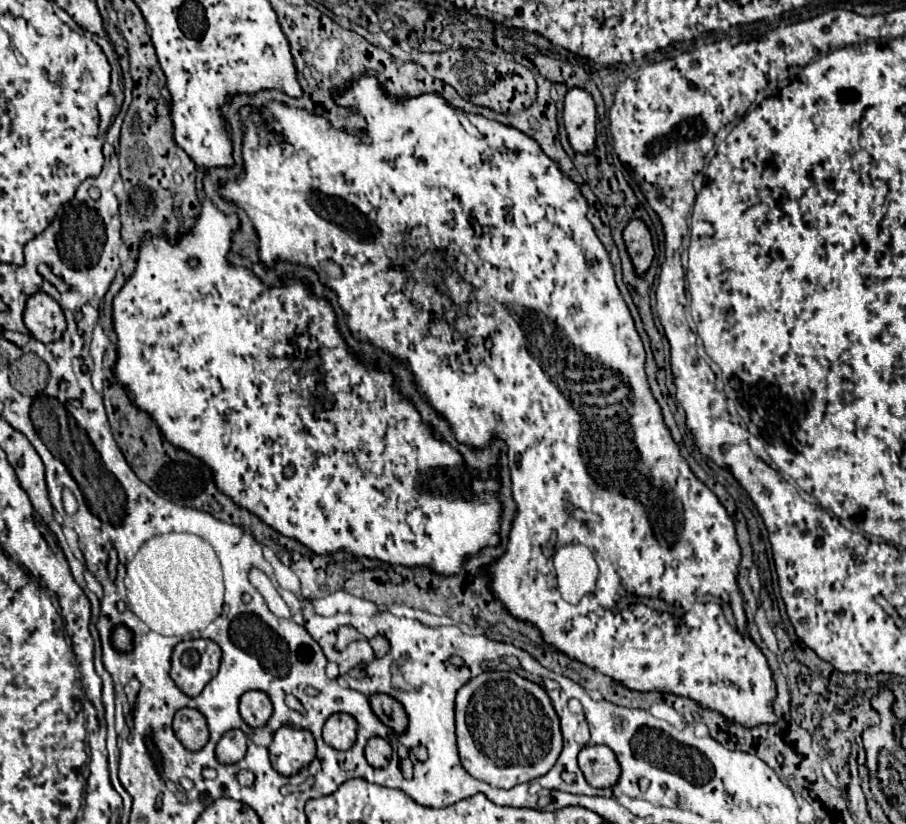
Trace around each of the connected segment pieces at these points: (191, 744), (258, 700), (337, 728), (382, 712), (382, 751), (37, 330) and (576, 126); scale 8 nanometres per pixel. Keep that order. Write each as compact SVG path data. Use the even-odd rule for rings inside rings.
M180 709L174 715L174 733L186 749L202 749L208 741L208 725L204 715L198 709Z
M248 691L240 699L240 715L252 727L264 727L272 717L272 703L262 691Z
M334 713L324 725L324 741L334 749L346 751L356 743L356 719L346 713Z
M376 693L370 697L370 705L386 727L390 727L394 733L404 733L404 729L408 727L408 717L404 707L396 699L392 699L390 695Z
M372 737L366 745L366 761L372 767L386 767L392 757L392 747L382 737Z
M34 293L26 301L24 325L42 343L52 343L62 337L66 329L66 319L60 305L46 293Z
M570 89L564 103L564 127L574 151L588 155L596 143L596 105L588 91Z

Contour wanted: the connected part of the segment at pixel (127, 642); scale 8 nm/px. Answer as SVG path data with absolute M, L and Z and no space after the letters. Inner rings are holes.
M116 625L116 627L112 629L112 635L110 635L114 649L116 649L116 651L122 651L122 653L132 651L132 637L134 637L134 633L132 633L132 629L128 629L126 625Z

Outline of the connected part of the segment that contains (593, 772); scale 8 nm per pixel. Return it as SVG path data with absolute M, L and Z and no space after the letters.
M588 745L578 757L580 769L592 787L612 787L620 779L620 763L606 745Z

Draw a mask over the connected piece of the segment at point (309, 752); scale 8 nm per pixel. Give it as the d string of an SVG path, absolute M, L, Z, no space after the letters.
M282 727L274 733L274 741L268 751L272 767L280 775L296 775L316 757L316 743L310 731Z

